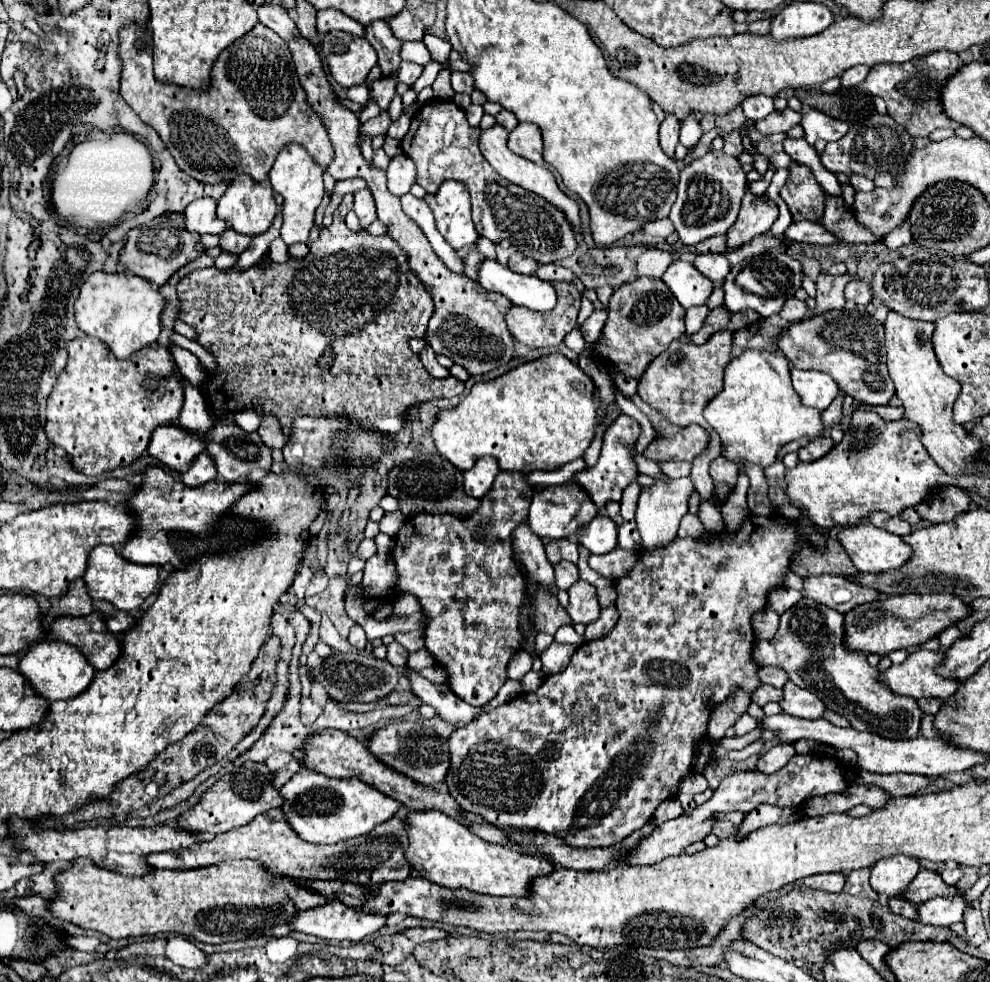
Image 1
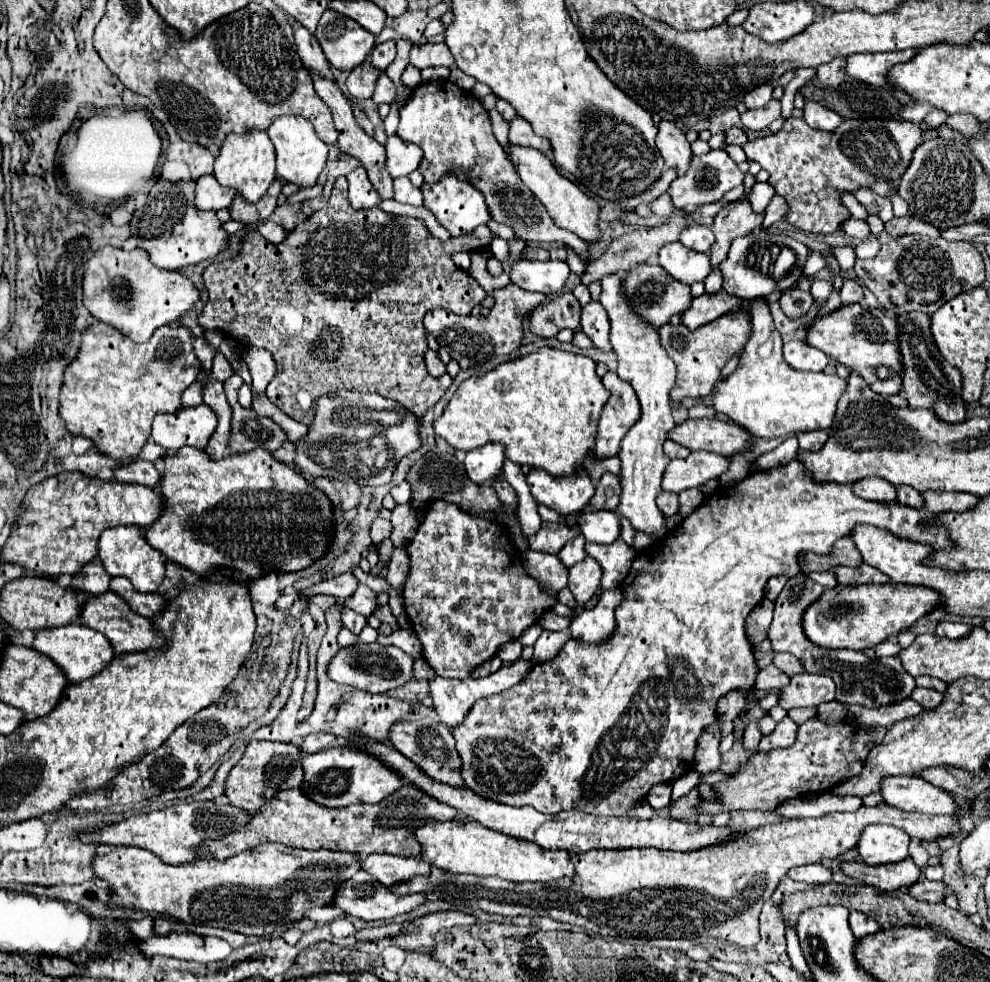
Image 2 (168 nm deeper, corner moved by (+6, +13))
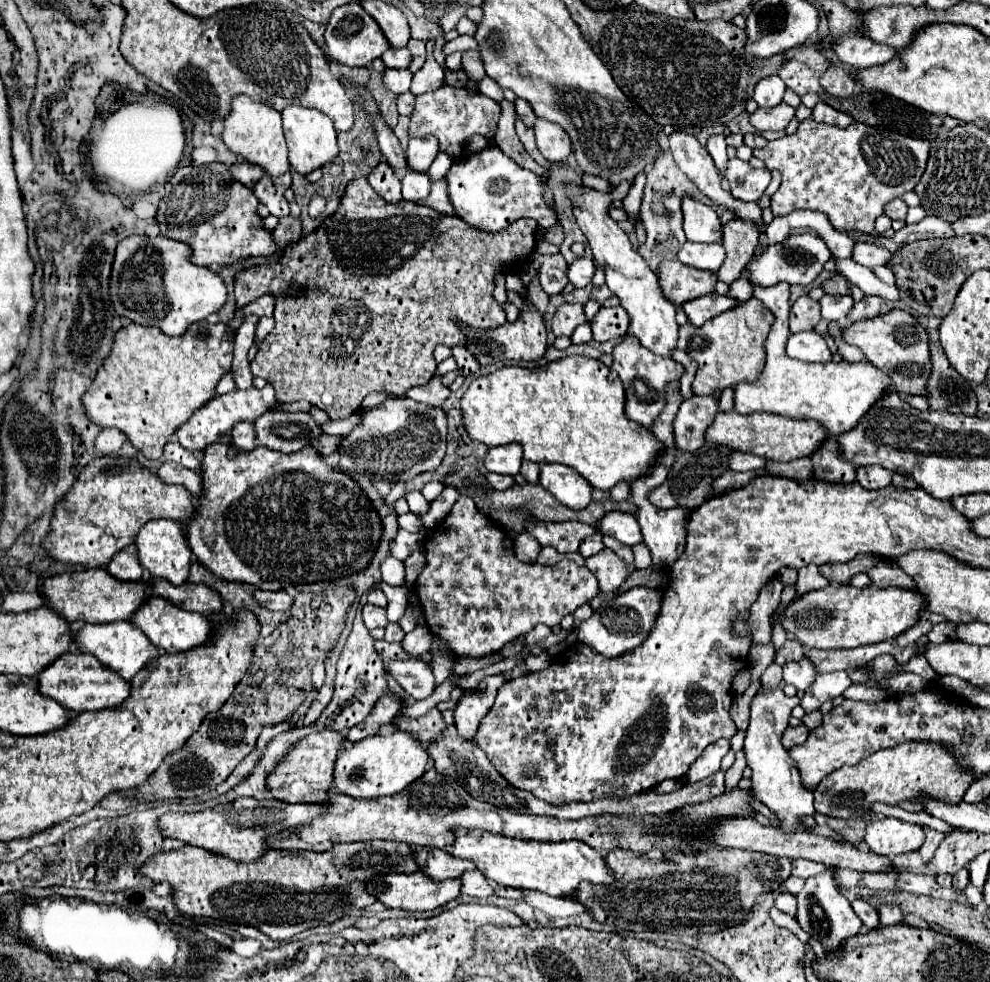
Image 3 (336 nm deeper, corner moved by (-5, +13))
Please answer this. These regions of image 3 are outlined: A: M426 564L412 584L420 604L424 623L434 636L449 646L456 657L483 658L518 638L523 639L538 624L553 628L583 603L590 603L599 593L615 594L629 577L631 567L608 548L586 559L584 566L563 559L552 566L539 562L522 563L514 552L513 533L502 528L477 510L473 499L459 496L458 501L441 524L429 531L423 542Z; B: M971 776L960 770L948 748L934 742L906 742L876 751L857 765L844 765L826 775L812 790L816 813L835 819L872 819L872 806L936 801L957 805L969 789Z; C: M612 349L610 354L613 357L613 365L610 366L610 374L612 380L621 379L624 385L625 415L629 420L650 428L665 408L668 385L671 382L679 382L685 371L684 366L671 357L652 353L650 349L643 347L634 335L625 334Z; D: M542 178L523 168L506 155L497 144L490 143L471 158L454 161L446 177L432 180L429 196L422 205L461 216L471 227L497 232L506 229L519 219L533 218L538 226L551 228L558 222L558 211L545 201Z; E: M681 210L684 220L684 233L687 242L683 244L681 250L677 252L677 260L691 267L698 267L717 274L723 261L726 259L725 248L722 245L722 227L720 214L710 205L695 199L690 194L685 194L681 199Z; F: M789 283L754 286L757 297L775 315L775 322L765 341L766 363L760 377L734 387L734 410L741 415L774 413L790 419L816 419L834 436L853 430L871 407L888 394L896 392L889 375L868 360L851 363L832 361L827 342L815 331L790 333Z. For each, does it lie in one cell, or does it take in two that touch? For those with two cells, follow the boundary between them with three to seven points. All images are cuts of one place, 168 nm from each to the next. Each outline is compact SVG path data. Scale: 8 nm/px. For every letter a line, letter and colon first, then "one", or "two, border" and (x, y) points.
A: two, border (584, 566), (596, 577), (600, 591)
B: one
C: one
D: two, border (446, 177), (447, 193), (454, 212)
E: two, border (687, 241), (704, 242), (720, 241)
F: two, border (791, 334), (787, 338), (785, 351), (792, 358), (808, 362), (831, 361)

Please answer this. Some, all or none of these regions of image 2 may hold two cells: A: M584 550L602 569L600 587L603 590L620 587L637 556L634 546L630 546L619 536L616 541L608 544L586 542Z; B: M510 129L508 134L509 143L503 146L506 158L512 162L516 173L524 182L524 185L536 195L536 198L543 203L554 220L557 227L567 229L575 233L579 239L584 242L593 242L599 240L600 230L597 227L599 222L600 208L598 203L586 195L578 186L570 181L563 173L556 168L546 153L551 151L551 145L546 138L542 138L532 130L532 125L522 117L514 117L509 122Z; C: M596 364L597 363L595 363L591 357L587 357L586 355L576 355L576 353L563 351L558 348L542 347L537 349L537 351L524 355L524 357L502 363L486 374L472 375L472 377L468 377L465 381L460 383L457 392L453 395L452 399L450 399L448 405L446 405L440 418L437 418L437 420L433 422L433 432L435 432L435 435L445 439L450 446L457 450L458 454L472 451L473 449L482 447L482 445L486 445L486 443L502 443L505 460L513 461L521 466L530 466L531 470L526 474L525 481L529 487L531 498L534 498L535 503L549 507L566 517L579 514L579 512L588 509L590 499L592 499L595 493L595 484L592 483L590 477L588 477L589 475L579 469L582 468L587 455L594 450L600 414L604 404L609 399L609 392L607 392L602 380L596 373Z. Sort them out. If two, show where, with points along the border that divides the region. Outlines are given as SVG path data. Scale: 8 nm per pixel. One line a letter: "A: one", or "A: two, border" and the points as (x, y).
A: one
B: two, border (509, 142), (536, 148), (545, 154)
C: two, border (531, 468), (541, 468), (557, 476), (574, 473), (579, 470)

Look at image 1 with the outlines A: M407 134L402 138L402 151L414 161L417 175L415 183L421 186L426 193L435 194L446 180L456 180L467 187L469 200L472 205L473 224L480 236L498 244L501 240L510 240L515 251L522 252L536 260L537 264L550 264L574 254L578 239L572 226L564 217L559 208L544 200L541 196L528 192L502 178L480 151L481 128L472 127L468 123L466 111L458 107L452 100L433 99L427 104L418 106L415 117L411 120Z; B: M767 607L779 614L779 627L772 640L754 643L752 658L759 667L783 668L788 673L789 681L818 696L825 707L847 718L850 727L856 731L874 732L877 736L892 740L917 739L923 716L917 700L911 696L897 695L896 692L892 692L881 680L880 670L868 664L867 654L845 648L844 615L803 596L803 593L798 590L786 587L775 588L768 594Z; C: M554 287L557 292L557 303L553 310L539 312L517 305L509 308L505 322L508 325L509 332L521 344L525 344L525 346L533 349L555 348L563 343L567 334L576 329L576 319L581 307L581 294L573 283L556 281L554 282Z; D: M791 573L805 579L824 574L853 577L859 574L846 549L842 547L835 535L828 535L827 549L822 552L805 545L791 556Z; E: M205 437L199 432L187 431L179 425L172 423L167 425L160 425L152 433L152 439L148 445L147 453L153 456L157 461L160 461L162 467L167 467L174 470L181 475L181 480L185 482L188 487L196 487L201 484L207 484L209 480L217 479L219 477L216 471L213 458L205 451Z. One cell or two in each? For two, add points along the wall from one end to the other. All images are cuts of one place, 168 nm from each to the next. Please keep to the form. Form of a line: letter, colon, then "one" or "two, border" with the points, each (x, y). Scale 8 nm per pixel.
A: one
B: two, border (802, 594), (797, 602), (779, 615)
C: one
D: one
E: two, border (205, 451), (202, 451), (187, 467), (187, 470), (180, 474)

